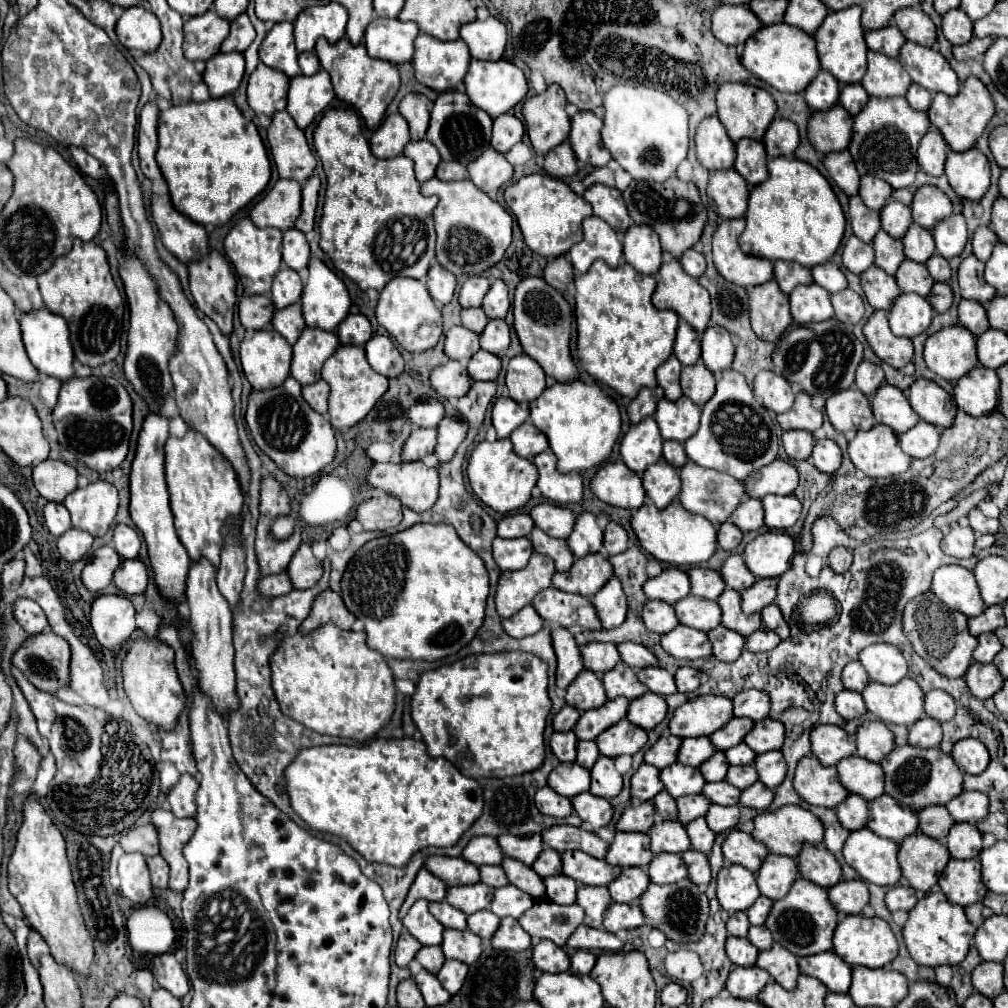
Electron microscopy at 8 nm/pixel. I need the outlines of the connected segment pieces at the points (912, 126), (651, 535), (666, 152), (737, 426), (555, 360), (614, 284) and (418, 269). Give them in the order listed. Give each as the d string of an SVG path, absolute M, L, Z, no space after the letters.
M904 96L870 98L860 114L854 118L854 134L848 150L860 174L882 178L892 188L906 188L914 184L918 172L916 150L922 136L926 134L926 128L930 128L928 114L910 108Z
M672 502L664 510L658 510L654 504L644 504L632 514L630 524L642 548L656 560L672 566L694 566L708 562L718 550L716 526L698 514L690 514L680 502Z
M614 86L604 96L604 128L602 142L610 150L612 158L636 180L654 180L664 182L666 178L676 174L678 164L688 154L688 114L686 110L668 94L646 88L646 86Z
M728 368L722 370L718 376L716 394L702 406L700 430L686 440L684 448L692 462L704 468L728 472L732 478L742 482L754 470L760 470L762 466L776 460L778 456L776 422L772 418L772 412L756 400L754 392L746 384L746 378L736 370Z
M524 278L516 286L514 294L514 330L524 352L534 358L542 370L556 382L574 382L578 378L578 368L570 352L572 336L572 310L566 298L546 284L544 278Z
M596 260L586 274L576 276L578 356L582 368L626 398L636 398L644 386L656 386L656 368L672 356L678 314L674 310L658 310L652 304L654 290L656 280L636 272L626 262L610 268Z
M328 110L314 130L314 148L326 172L326 198L320 220L320 246L330 256L332 264L354 280L362 290L382 290L396 276L422 280L434 258L434 216L436 196L422 196L414 176L414 162L404 154L392 160L374 158L370 144L360 128L360 118L354 110Z

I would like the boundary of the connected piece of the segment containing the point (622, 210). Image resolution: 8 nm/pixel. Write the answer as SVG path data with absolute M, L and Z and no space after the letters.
M594 184L584 192L584 200L592 206L594 216L602 218L618 234L624 234L632 226L620 190L608 188L604 184Z

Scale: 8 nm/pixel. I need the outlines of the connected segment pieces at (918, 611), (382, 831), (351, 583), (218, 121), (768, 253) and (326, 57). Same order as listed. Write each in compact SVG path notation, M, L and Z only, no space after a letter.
M932 592L920 594L906 604L904 634L912 642L916 654L946 678L962 678L972 664L972 652L978 646L978 640L968 632L968 618L956 610L948 610Z
M374 738L362 746L314 746L304 748L286 768L286 788L294 812L318 832L344 838L366 862L406 866L422 848L450 848L482 814L482 786L466 778L446 758L430 758L426 744L414 738Z
M416 524L408 530L396 532L396 534L388 534L388 536L380 536L368 544L364 544L354 558L350 560L344 576L342 576L342 598L346 608L364 622L366 626L366 634L368 634L368 646L376 652L380 652L386 660L390 658L398 658L398 660L440 660L446 658L450 654L456 654L460 648L470 644L470 638L474 638L474 634L478 634L478 626L482 626L482 618L486 612L486 598L490 592L490 578L488 578L488 570L484 566L484 562L478 558L478 554L474 554L474 550L470 550L462 538L458 538L458 534L454 534L452 526L446 524Z
M208 98L206 102L188 102L182 106L172 106L160 114L158 124L158 150L156 162L168 182L170 200L180 214L188 216L192 222L202 226L222 226L230 218L248 206L270 182L270 160L262 144L262 138L252 122L248 122L232 98Z
M770 158L770 178L752 188L746 212L746 230L738 244L746 254L768 260L792 260L806 268L828 262L838 250L846 218L828 180L808 162L798 158Z
M320 38L316 42L314 52L318 54L322 68L330 74L336 96L340 100L352 104L354 108L358 108L358 112L364 118L368 128L376 128L380 124L380 120L384 118L388 104L394 100L394 96L400 88L398 68L390 62L370 58L362 44L354 46L348 38L342 38L336 44L328 44L326 38Z

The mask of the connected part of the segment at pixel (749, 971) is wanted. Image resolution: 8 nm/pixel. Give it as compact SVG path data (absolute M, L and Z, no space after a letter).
M758 966L734 968L726 980L726 990L734 998L756 1000L760 990L770 982L770 974Z

